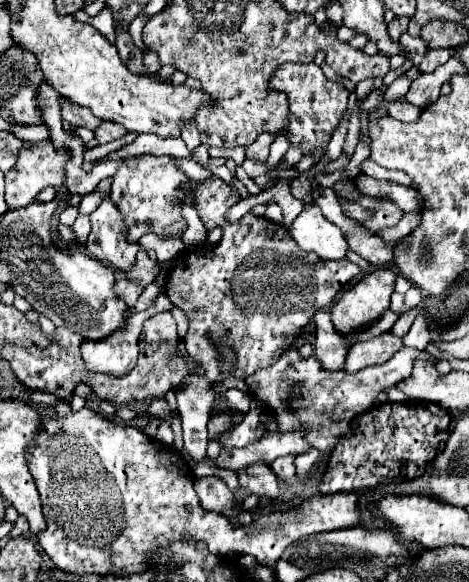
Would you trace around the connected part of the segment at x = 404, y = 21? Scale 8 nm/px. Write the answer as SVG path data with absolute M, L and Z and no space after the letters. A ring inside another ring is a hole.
M406 16L394 18L394 20L388 24L388 36L390 36L392 40L398 40L406 30L408 30L408 18L406 18Z

